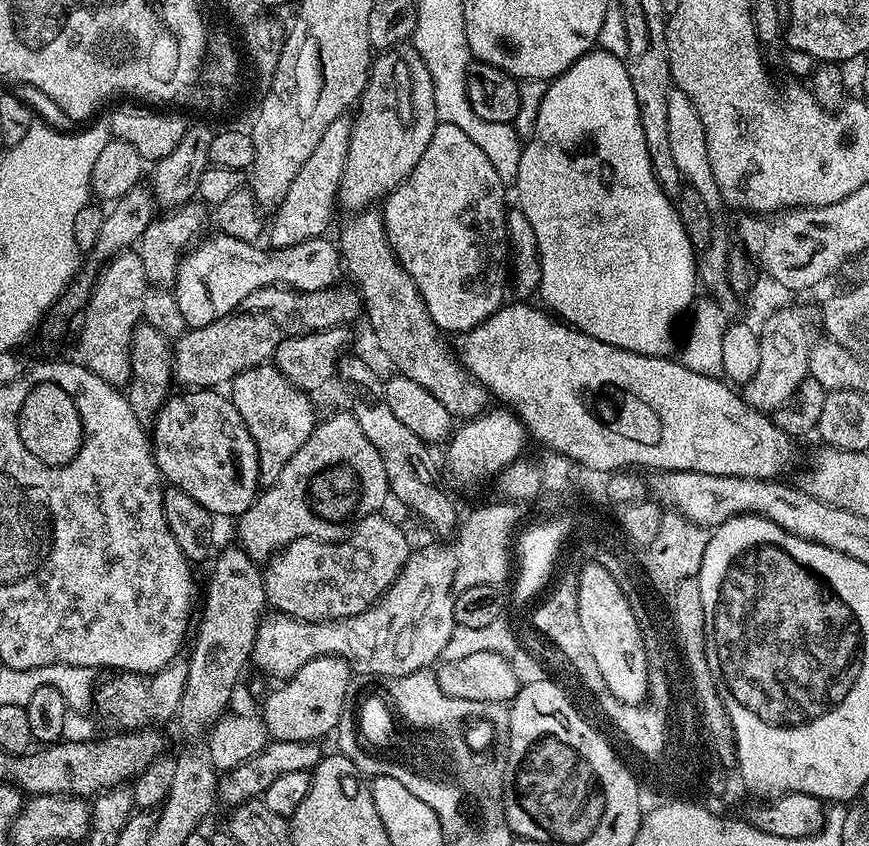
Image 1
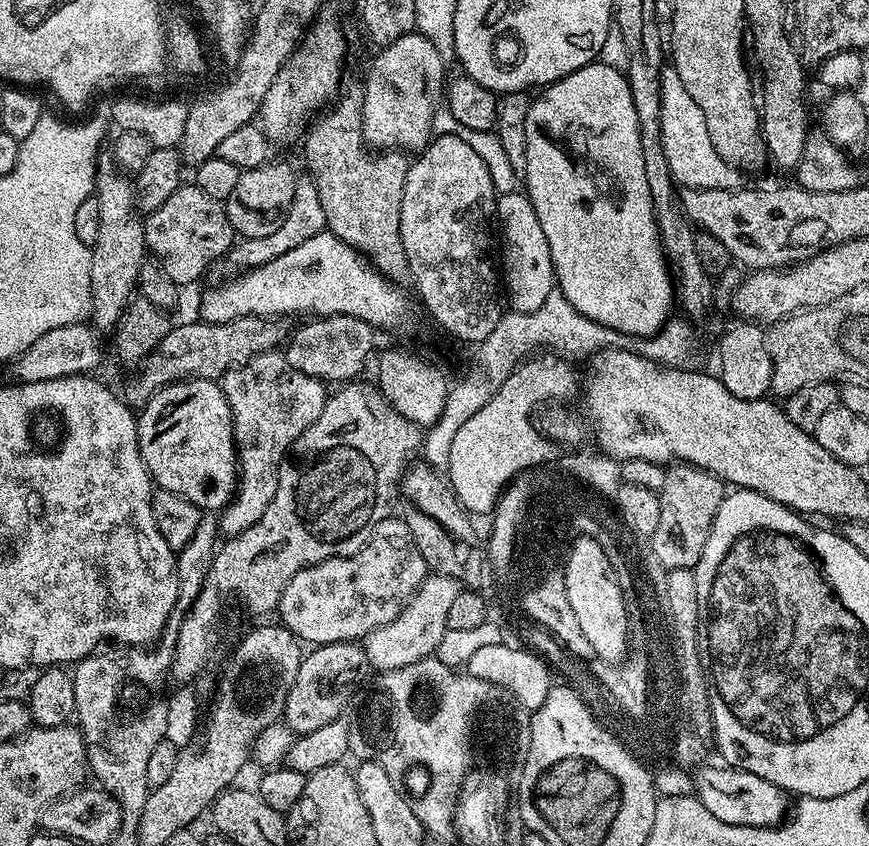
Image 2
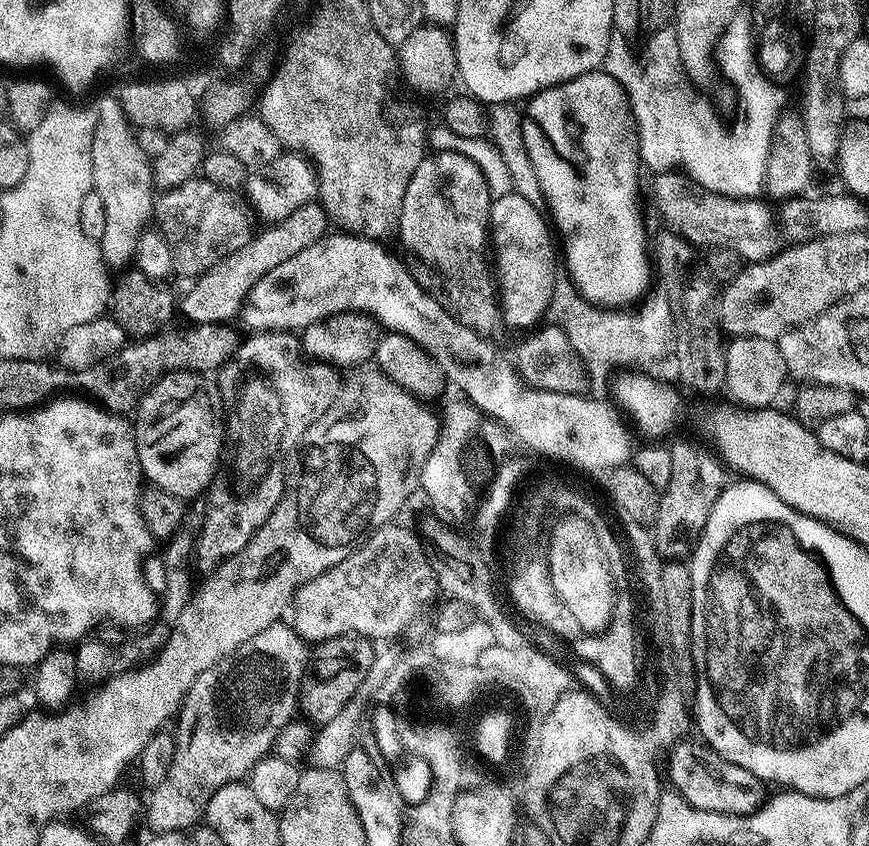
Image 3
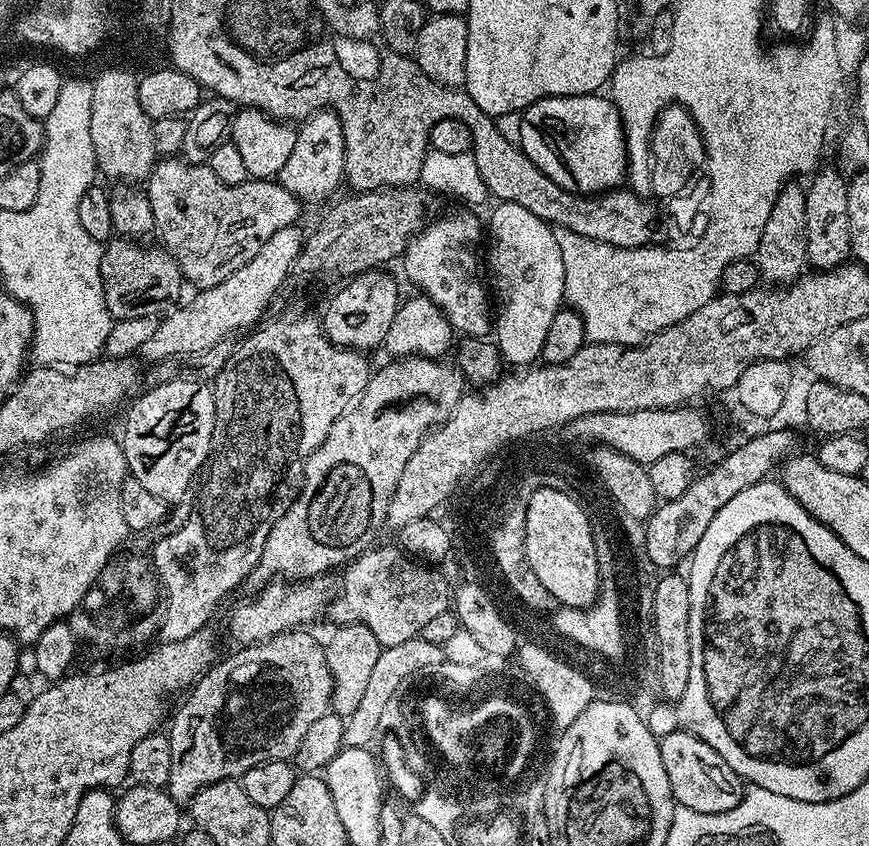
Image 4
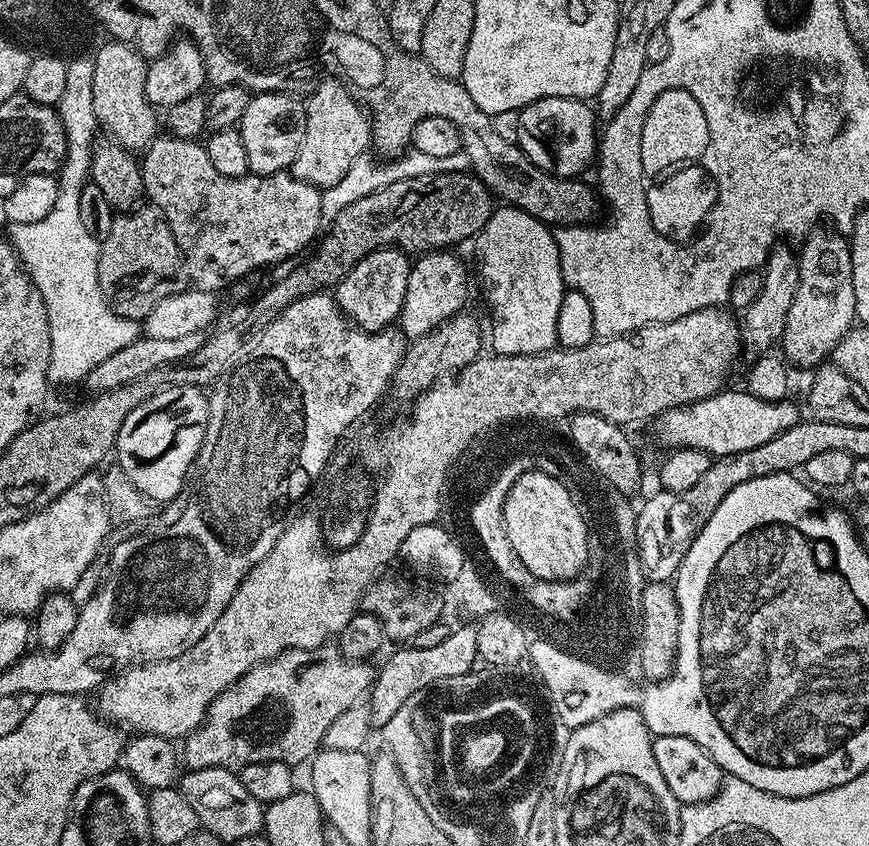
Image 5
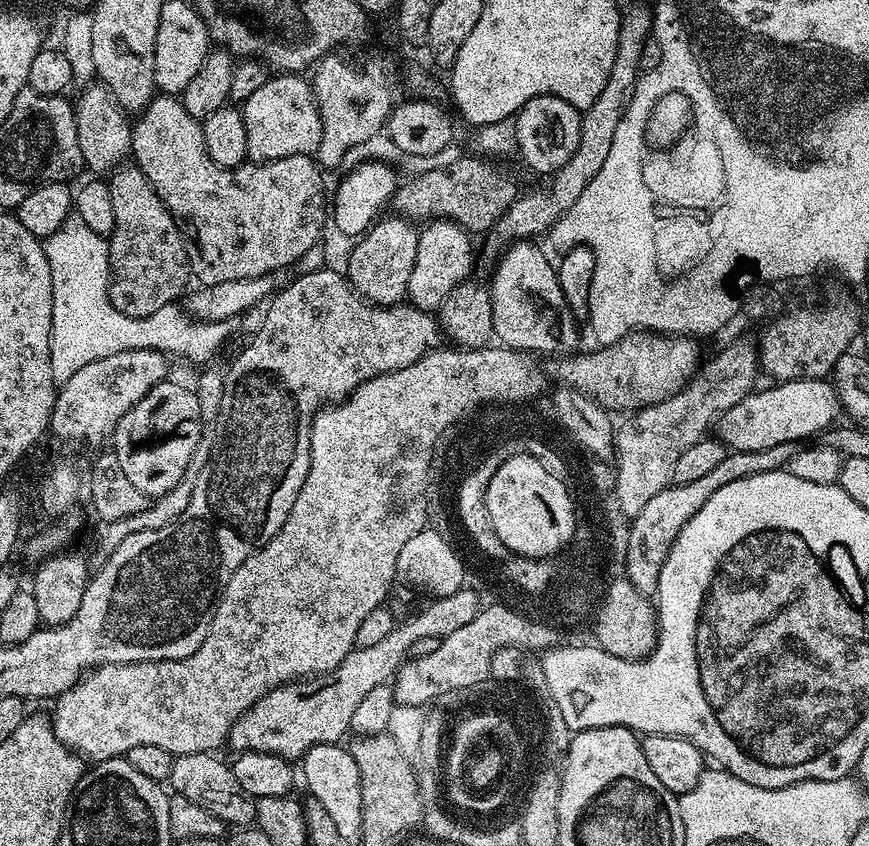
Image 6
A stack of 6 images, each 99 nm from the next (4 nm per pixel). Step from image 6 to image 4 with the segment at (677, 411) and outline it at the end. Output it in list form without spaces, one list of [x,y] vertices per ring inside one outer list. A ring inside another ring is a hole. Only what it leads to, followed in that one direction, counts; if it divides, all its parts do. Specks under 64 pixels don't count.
[[[789,182],[780,189],[780,197],[774,202],[770,210],[770,218],[766,218],[766,226],[762,230],[762,238],[758,242],[754,253],[756,269],[760,271],[761,281],[772,286],[787,286],[805,275],[808,255],[806,254],[806,202],[804,201],[805,189],[799,188],[799,183]]]

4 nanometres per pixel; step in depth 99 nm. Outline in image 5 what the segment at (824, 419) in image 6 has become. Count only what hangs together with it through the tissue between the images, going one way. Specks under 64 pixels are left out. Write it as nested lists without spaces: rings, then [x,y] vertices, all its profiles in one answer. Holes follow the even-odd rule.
[[[721,390],[705,400],[696,400],[682,408],[671,408],[654,421],[656,436],[665,444],[665,449],[697,448],[709,452],[714,458],[738,454],[742,450],[754,450],[770,438],[778,438],[782,430],[799,424],[802,419],[800,408],[791,404],[791,399],[764,401],[747,390],[728,392]]]

